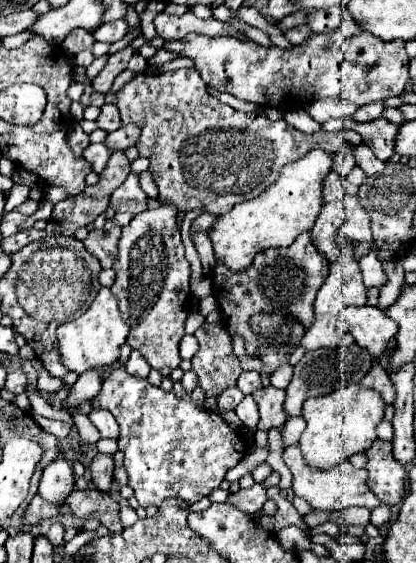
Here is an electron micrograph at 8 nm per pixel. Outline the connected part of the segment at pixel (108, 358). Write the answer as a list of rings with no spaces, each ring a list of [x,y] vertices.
[[[101,287],[97,297],[93,299],[93,303],[89,305],[89,309],[79,319],[59,325],[59,329],[57,329],[63,365],[69,371],[75,371],[77,375],[81,375],[83,371],[93,369],[93,367],[97,367],[97,369],[107,367],[117,361],[119,347],[125,343],[127,333],[129,333],[129,327],[121,317],[119,301],[115,299],[115,295],[111,293],[109,287]]]

